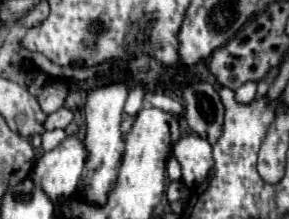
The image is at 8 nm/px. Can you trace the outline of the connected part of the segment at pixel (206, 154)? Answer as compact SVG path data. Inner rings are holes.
M196 133L184 135L174 143L174 157L182 167L182 177L188 187L202 183L212 167L212 147Z

